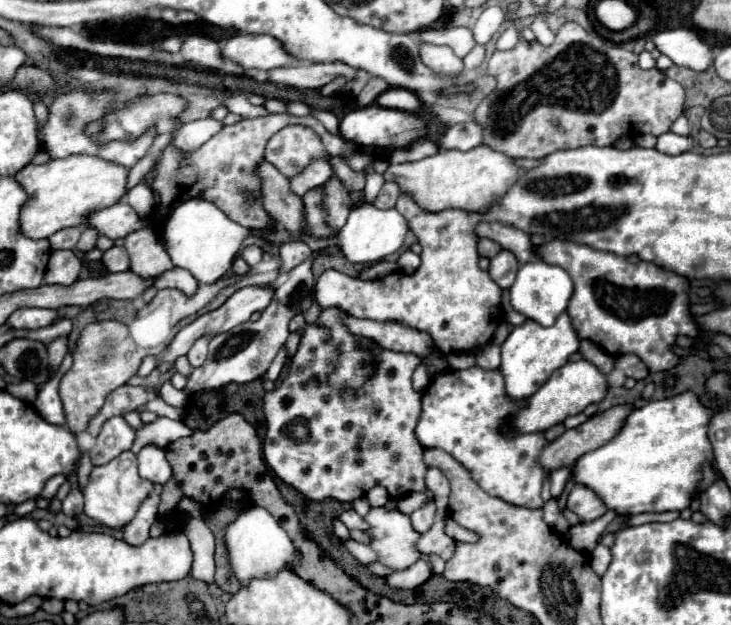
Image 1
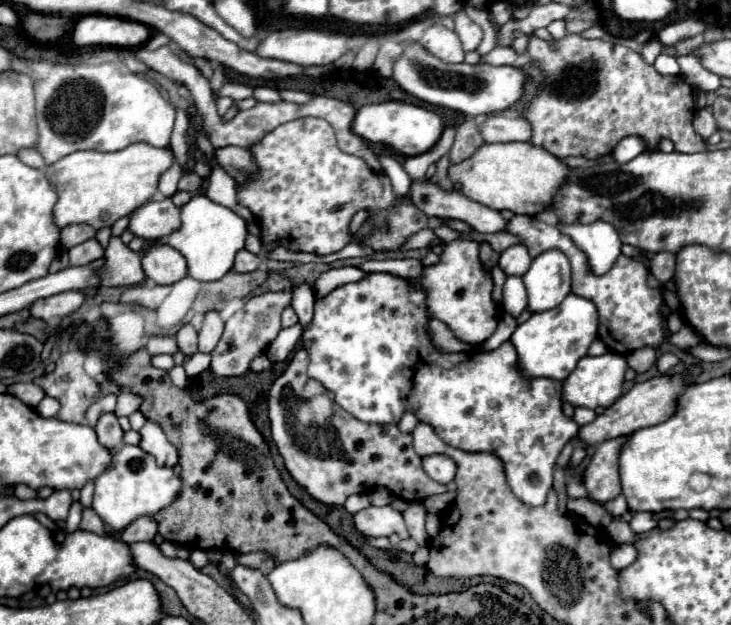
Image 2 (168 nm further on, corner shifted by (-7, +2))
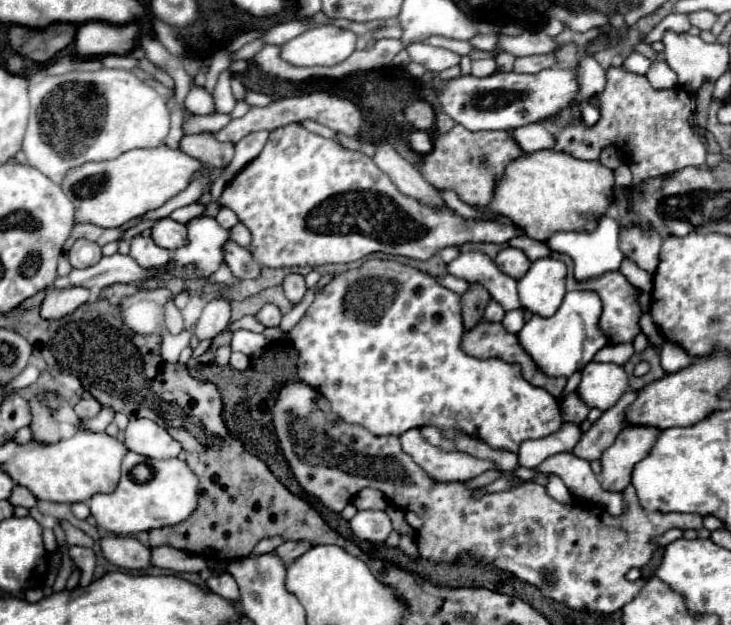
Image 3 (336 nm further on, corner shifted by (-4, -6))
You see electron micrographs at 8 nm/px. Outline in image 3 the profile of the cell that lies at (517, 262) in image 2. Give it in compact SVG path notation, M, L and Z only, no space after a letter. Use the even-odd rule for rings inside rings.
M515 247L501 249L499 255L495 257L495 263L505 275L509 275L513 279L521 279L531 267L531 261L527 259L527 255L521 249L515 249Z

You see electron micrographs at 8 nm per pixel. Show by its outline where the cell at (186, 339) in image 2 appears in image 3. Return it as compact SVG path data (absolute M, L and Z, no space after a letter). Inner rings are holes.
M171 299L165 303L165 327L167 327L169 333L179 333L179 331L185 329L183 327L183 317L181 317L179 309L173 305Z

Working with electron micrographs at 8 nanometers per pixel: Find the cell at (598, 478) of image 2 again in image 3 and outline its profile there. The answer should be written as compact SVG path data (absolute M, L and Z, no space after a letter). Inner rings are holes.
M625 425L615 443L601 457L601 485L607 491L623 491L631 483L633 467L645 459L661 429L649 425Z

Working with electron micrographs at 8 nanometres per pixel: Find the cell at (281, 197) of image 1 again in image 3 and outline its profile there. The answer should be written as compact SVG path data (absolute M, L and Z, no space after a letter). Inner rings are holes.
M195 133L195 135L183 135L179 141L179 149L183 153L189 153L191 157L201 157L211 167L225 167L231 163L235 145L223 143L215 137L215 133Z

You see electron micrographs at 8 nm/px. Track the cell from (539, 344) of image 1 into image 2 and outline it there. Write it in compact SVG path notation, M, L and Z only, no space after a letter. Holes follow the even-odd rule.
M570 293L556 309L544 311L544 313L532 313L532 317L518 325L516 331L510 337L510 343L518 351L518 367L524 377L536 379L536 377L548 377L556 381L564 381L568 373L576 367L578 359L582 359L590 347L590 343L596 339L598 333L598 317L596 307L592 301L584 297L576 297Z

